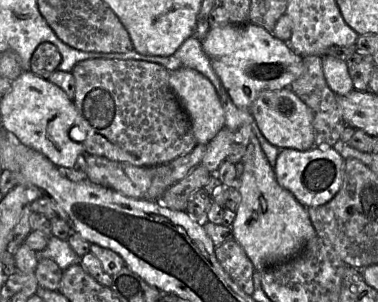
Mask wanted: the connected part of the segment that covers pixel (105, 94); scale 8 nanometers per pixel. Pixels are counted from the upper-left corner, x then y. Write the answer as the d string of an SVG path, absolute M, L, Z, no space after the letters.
M91 58L78 62L72 74L75 79L73 103L81 118L84 153L134 166L155 166L185 155L196 146L191 121L170 86L170 71L164 66L135 59Z

